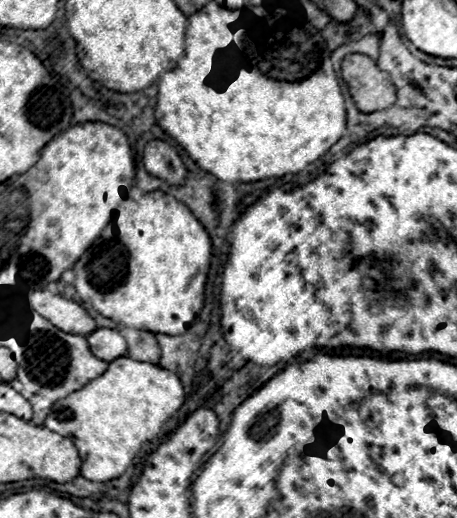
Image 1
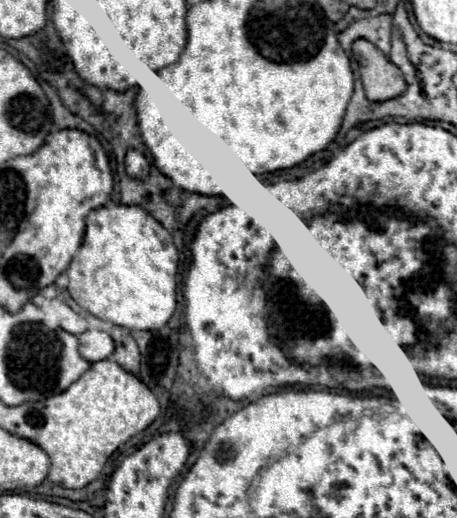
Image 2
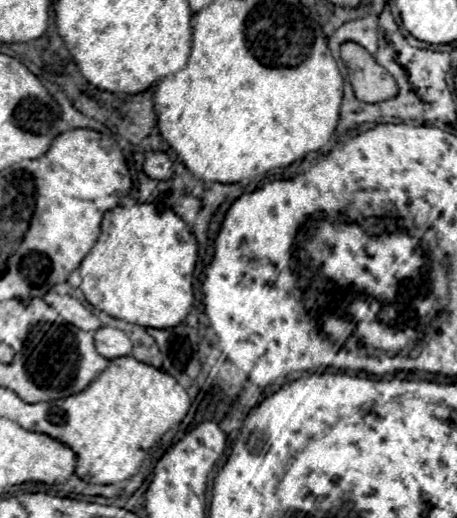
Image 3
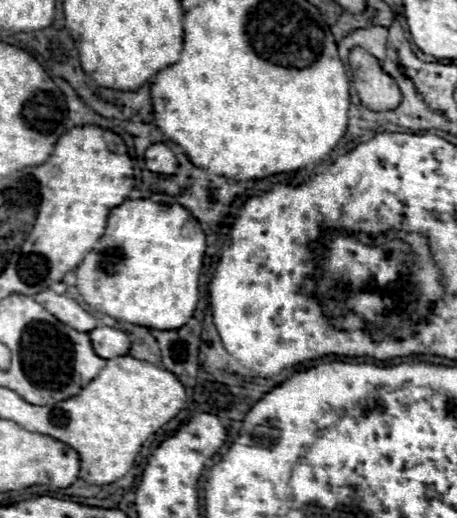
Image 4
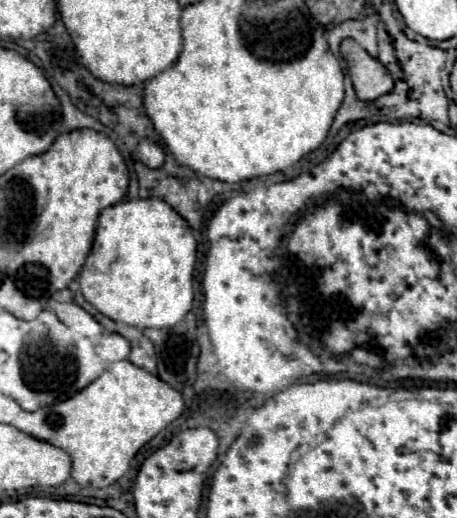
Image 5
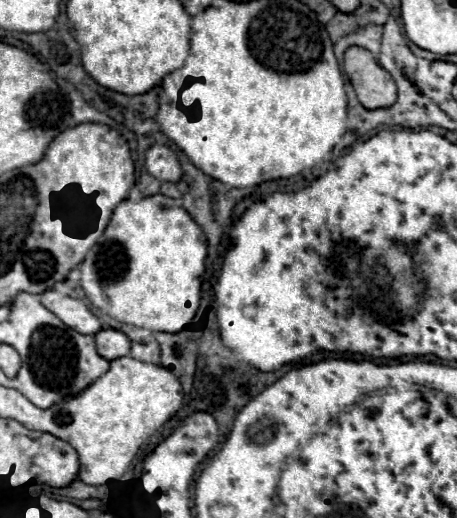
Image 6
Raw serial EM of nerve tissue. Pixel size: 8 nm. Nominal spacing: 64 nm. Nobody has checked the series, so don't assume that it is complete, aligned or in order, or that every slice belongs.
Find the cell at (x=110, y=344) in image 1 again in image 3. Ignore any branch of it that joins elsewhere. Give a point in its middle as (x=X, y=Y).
(x=111, y=342)

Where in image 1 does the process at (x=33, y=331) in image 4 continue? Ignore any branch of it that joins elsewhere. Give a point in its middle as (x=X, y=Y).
(x=52, y=362)

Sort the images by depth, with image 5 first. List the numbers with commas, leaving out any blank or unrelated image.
5, 2, 3, 4, 6, 1

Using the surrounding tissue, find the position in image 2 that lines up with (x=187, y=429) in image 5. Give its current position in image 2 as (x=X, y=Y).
(x=159, y=437)

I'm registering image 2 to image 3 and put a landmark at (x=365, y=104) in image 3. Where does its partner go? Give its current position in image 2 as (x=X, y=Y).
(x=374, y=105)

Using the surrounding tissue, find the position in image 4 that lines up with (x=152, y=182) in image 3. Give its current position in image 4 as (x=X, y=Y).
(x=153, y=174)

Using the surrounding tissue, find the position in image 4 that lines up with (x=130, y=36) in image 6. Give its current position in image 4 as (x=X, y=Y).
(x=125, y=33)

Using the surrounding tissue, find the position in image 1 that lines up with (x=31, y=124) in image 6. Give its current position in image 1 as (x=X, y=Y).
(x=29, y=126)

